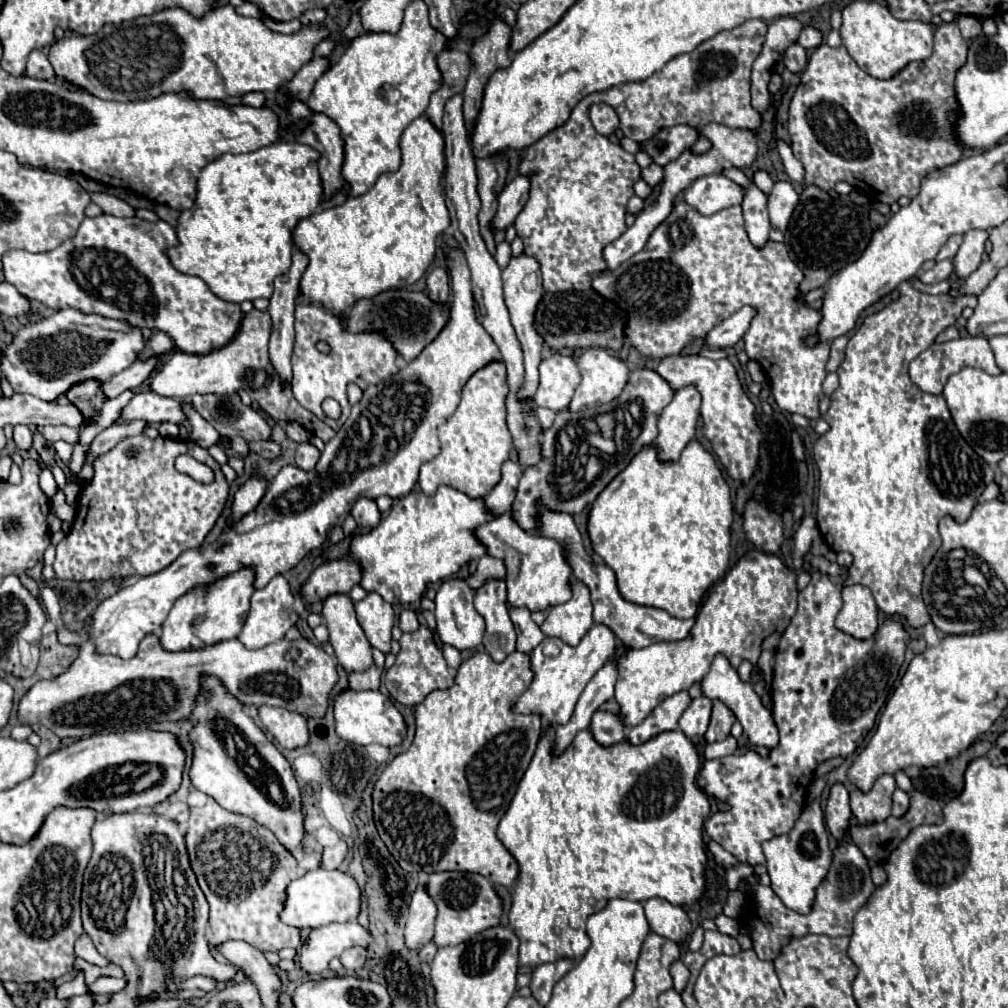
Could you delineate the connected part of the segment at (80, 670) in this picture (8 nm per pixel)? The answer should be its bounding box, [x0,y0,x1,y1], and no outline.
[19,583,337,739]

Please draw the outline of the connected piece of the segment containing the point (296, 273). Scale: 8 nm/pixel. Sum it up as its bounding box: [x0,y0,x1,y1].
[269,249,309,385]

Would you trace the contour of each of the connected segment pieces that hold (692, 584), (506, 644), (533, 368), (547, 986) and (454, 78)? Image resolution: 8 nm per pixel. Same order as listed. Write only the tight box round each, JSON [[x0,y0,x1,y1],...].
[[587,441,733,619],[475,579,515,663],[503,255,543,401],[531,959,573,1005],[425,49,471,131]]

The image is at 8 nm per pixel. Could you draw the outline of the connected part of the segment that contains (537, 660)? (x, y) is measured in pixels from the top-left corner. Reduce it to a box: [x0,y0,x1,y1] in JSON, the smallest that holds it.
[513,625,617,725]

